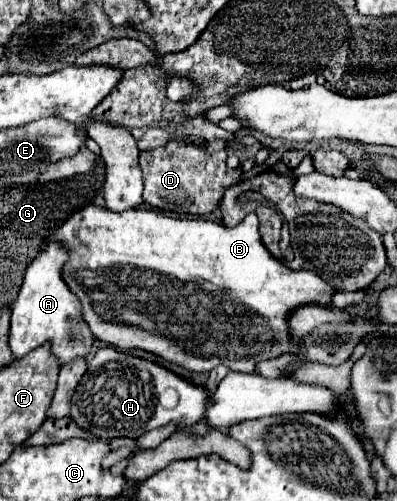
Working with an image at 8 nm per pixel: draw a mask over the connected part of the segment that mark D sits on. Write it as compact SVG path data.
M170 141L164 147L140 151L140 167L144 173L144 203L162 211L174 211L174 213L186 213L186 215L206 215L212 213L220 205L220 197L230 185L240 183L242 169L230 169L226 165L226 151L208 153L202 145L196 143L174 143Z

